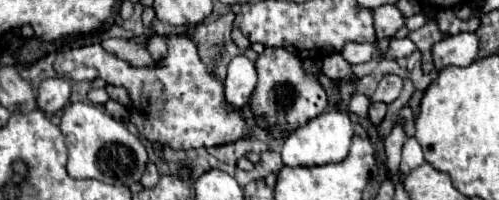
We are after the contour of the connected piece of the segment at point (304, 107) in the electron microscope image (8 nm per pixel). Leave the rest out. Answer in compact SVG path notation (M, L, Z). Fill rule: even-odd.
M265 48L259 54L255 66L259 72L259 80L251 98L251 108L255 120L263 128L267 128L275 138L287 136L289 132L303 126L305 122L309 122L311 118L319 116L325 110L327 94L323 86L315 76L305 74L297 56L289 54L283 48Z

